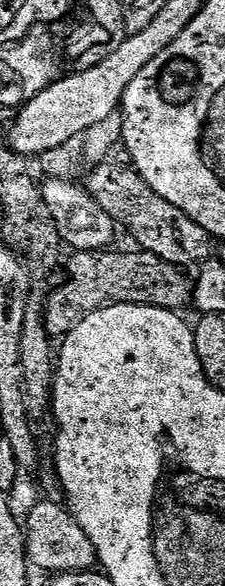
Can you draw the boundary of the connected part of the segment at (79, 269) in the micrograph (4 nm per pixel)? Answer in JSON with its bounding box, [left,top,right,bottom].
[46,250,192,337]

